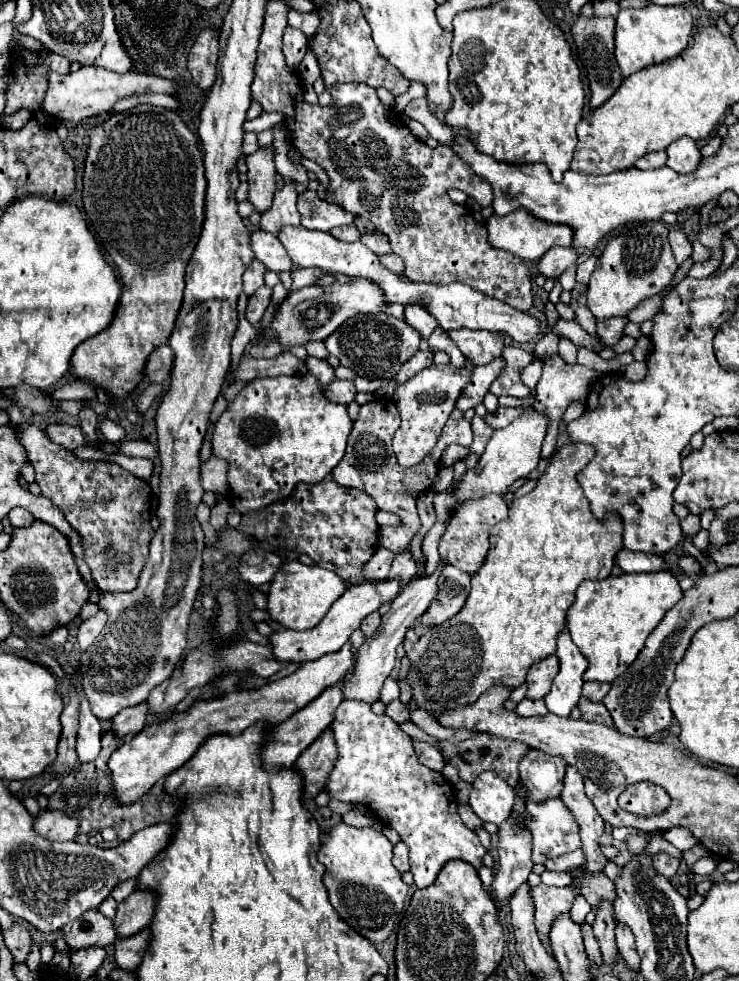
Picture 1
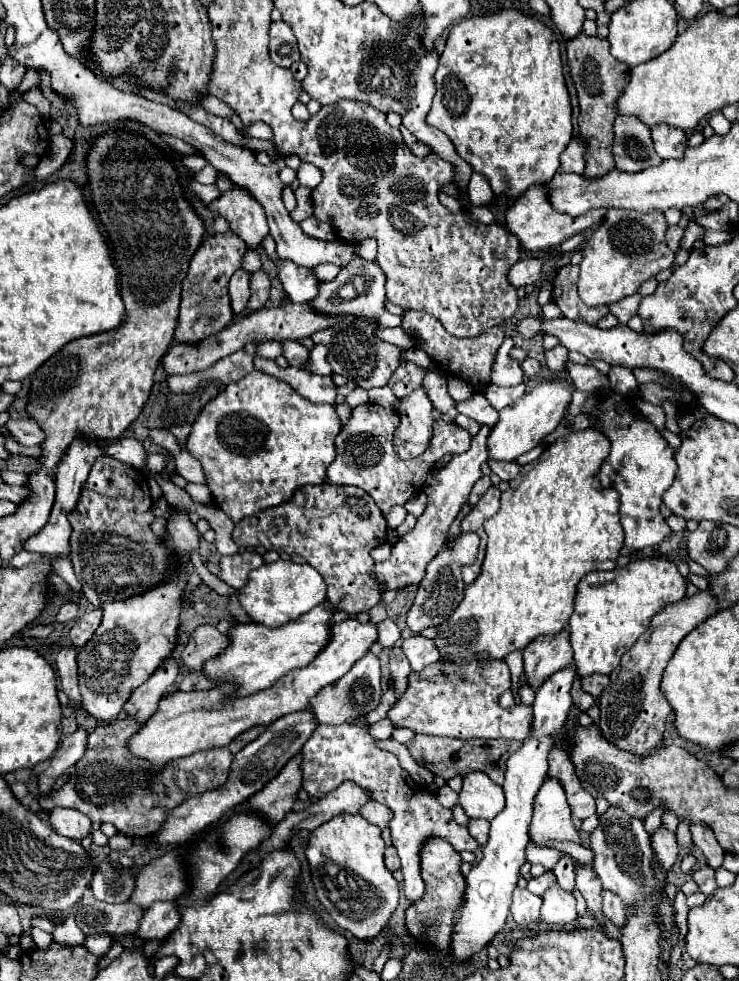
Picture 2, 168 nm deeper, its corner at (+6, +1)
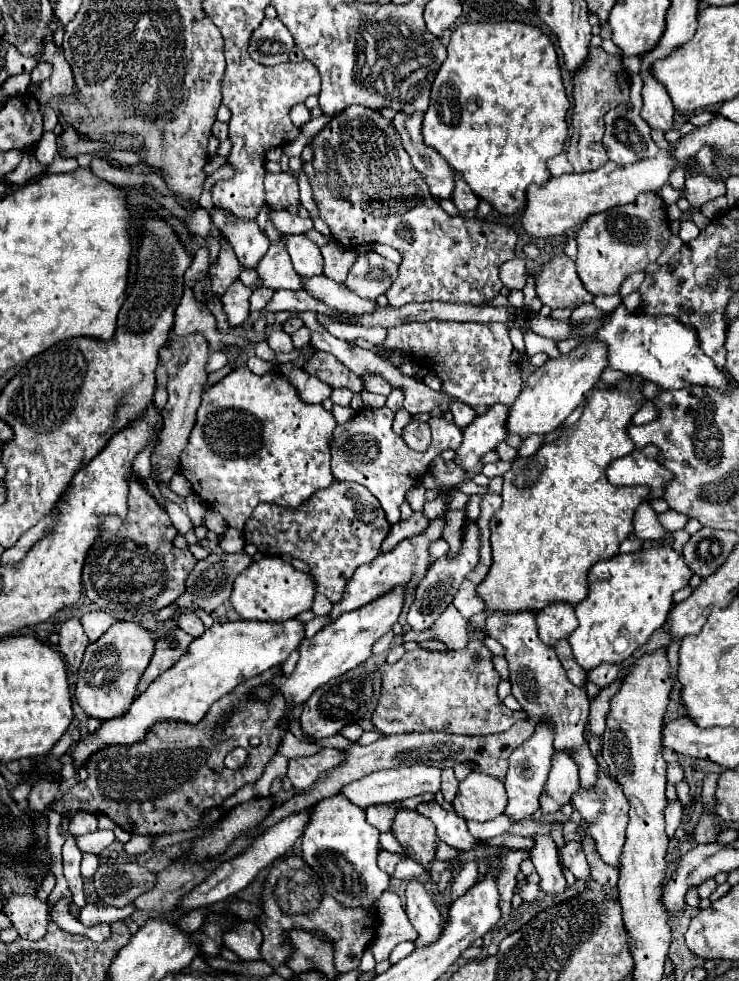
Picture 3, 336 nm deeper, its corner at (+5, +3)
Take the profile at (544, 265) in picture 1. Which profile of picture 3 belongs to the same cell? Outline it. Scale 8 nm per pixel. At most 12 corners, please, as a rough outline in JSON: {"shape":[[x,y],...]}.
{"shape":[[521,258],[499,268],[507,290],[521,290],[527,282],[527,268]]}

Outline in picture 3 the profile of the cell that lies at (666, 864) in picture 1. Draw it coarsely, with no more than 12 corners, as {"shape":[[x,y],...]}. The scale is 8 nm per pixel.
{"shape":[[679,800],[669,802],[665,808],[667,836],[673,838],[683,804]]}

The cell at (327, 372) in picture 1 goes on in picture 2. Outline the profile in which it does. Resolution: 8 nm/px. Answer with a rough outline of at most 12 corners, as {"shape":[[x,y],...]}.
{"shape":[[300,342],[284,344],[284,356],[290,366],[306,370],[310,350]]}

